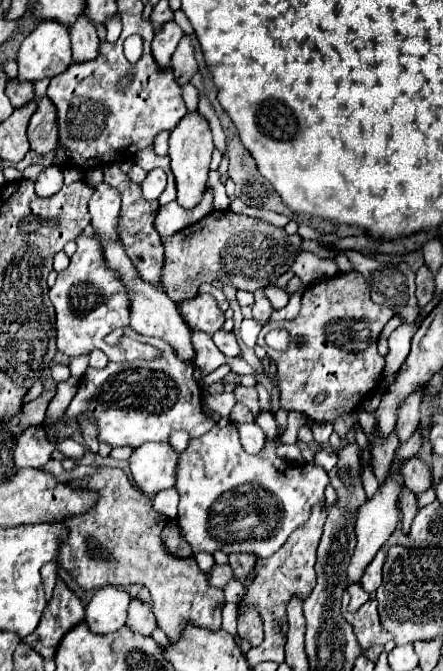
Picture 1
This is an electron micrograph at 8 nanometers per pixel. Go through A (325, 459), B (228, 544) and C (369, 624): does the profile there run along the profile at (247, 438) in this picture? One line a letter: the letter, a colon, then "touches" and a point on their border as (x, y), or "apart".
A: apart
B: touches (242, 445)
C: apart

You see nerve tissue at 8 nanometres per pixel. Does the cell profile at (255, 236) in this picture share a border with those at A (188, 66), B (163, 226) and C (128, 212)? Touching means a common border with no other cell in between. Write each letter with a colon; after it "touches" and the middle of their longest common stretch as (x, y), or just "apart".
A: apart
B: touches (189, 226)
C: touches (163, 261)

